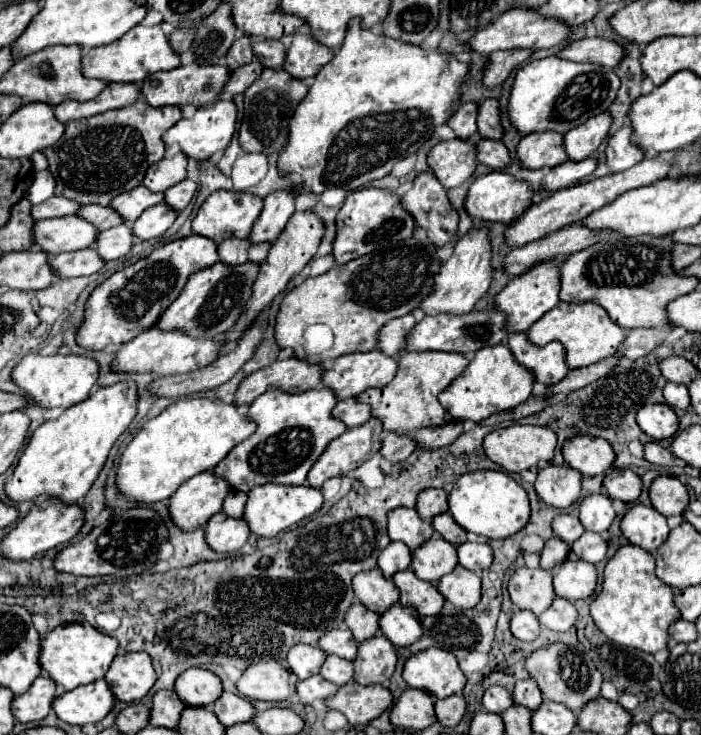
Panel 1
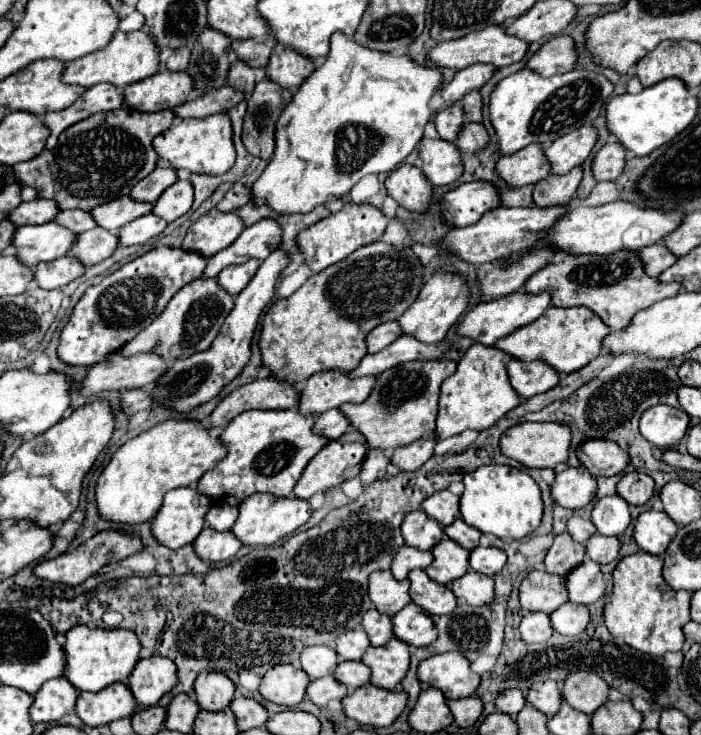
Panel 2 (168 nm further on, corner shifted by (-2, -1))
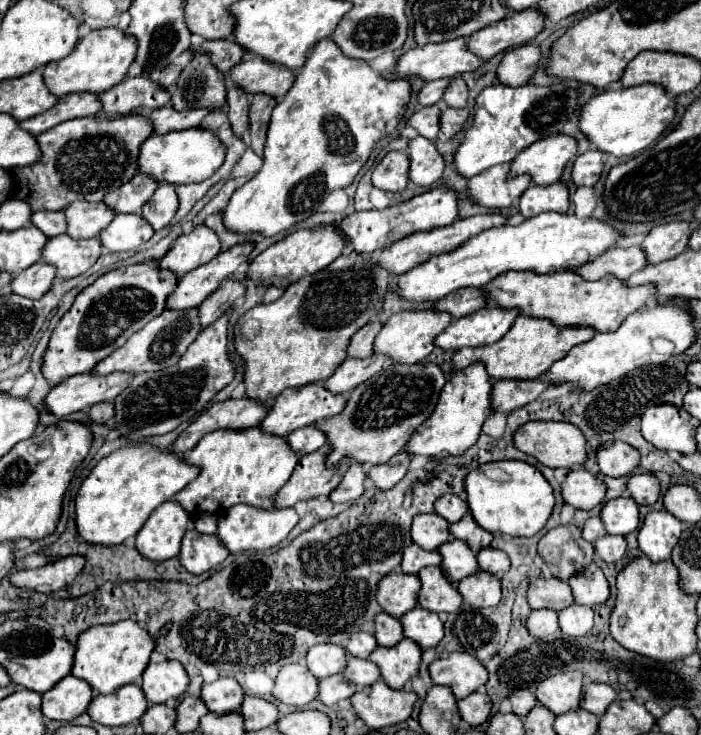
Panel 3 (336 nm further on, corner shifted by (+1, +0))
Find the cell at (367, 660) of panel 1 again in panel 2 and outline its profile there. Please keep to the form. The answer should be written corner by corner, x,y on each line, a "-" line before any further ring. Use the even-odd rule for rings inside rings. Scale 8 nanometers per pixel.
393,637
383,647
369,647
361,661
371,669
371,685
395,689
409,669
409,645

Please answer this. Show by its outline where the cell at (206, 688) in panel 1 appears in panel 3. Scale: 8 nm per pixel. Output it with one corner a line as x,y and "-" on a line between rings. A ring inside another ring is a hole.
220,678
212,684
202,686
202,700
210,712
238,712
244,700
244,692
234,678

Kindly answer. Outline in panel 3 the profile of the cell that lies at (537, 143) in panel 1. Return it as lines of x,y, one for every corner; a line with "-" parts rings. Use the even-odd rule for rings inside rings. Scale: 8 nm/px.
500,164
478,174
476,178
470,178
466,184
468,198
474,204
490,210
512,206
520,198
520,194
530,186
530,178
520,176
520,178
508,180
506,178
508,170
510,170
510,164

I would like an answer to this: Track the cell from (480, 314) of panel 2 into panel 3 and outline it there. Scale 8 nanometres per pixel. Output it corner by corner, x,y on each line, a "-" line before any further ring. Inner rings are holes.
480,308
474,314
468,314
460,320
452,320
446,330
442,330
434,346
442,350
460,350
466,346
488,346
498,342
512,326
516,310
504,308

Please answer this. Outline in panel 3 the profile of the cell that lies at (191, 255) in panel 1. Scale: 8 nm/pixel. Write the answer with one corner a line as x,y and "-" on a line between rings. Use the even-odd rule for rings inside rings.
156,260
118,268
100,276
76,296
72,308
54,328
42,362
44,378
50,384
58,384
70,376
90,372
100,360
124,346
134,332
164,312
166,298
170,290
176,288
176,282
178,278
168,270
160,270

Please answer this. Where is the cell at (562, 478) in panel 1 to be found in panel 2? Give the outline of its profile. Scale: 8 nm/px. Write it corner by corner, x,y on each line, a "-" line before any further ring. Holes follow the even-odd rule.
567,467
555,475
551,497
565,509
581,509
593,501
597,483
585,467

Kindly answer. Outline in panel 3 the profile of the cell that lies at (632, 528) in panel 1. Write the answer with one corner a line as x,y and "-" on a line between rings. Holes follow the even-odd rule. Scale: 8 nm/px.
650,512
638,532
638,544
652,562
670,560
680,534
682,522
670,512

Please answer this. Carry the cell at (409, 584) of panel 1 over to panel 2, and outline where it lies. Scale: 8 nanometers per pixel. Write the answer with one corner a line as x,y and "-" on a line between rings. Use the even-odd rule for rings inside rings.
415,569
409,573
409,595
411,601
417,603
429,615
445,615
455,609
455,595
449,587
439,585
427,577
423,569

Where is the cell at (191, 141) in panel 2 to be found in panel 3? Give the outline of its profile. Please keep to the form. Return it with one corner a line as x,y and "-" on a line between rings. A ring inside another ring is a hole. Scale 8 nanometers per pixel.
188,128
180,132
168,132
168,134
152,134
142,146
140,146
140,158
138,158
138,172
154,178
156,182
166,184
192,184
202,182
210,178
220,164
224,162
224,144
208,130
200,128

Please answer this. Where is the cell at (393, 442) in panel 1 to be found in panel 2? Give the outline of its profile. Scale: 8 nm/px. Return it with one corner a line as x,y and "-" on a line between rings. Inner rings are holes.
371,449
369,455
363,461
363,469
361,469
361,483
369,485
377,479
385,479
387,477
387,465
391,463
391,459
387,457
385,451
375,451

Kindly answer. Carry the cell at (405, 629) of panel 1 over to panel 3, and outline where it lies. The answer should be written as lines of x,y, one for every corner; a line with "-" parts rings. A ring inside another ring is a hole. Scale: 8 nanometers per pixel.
422,606
406,612
400,618
404,626
404,636
414,640
420,648
434,648
444,638
444,624
436,612
430,612

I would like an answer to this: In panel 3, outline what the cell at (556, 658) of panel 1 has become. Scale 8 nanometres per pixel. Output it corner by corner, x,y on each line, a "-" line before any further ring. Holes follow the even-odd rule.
586,684
584,686
584,696
582,696
582,702
580,702
580,708
596,714
596,716
602,716
606,712
606,708
616,700
616,690
608,684

